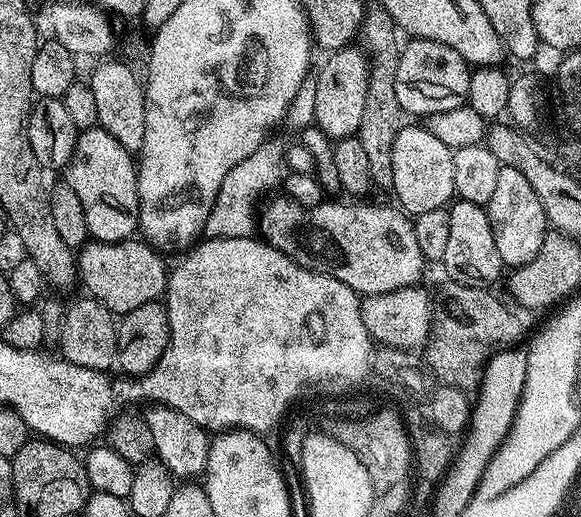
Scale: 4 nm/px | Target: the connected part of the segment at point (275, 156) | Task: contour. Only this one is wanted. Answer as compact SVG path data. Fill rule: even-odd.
M270 138L262 146L258 146L258 150L254 150L254 154L250 154L250 158L238 162L238 166L234 166L234 170L230 170L230 174L226 174L226 178L222 178L222 186L218 190L214 206L204 223L202 232L205 237L214 240L218 238L242 238L243 236L252 236L257 231L258 222L254 217L254 212L252 216L252 198L256 192L262 191L263 188L270 188L274 184L279 185L283 181L286 175L285 151L286 148L283 143L280 145L276 138Z

